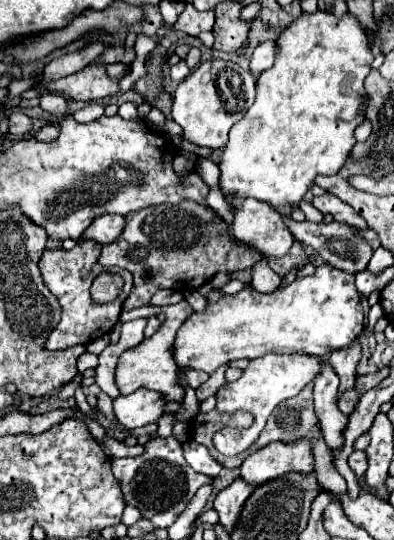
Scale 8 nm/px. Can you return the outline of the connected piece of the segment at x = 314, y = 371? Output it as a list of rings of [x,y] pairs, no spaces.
[[[266,354],[264,358],[250,360],[250,364],[244,368],[242,376],[236,382],[220,386],[218,392],[216,392],[216,398],[218,398],[216,408],[220,412],[246,410],[246,412],[252,412],[252,416],[254,416],[254,424],[248,430],[234,430],[234,428],[222,428],[220,430],[220,444],[224,442],[222,444],[224,446],[222,454],[236,456],[236,454],[244,452],[246,448],[250,448],[254,444],[254,440],[260,436],[260,432],[264,428],[264,422],[268,420],[268,414],[272,414],[272,410],[282,400],[296,396],[318,374],[320,374],[320,358],[310,356],[310,354],[290,354],[290,356]]]

